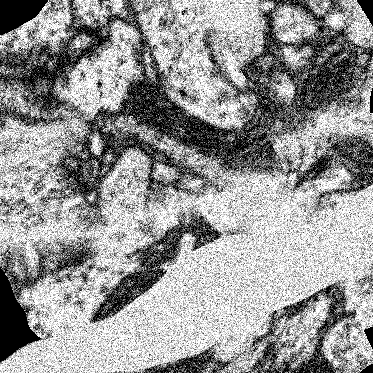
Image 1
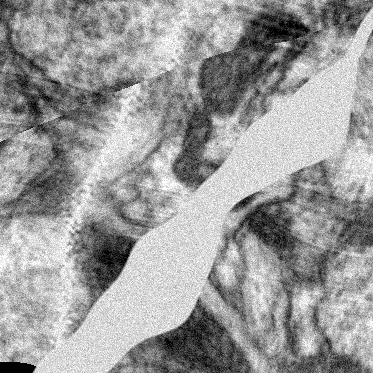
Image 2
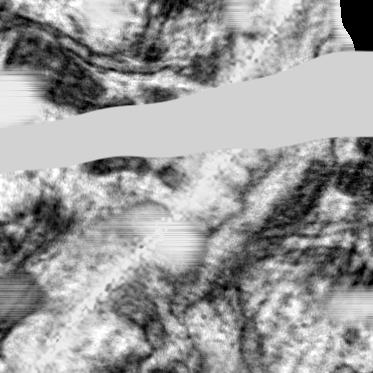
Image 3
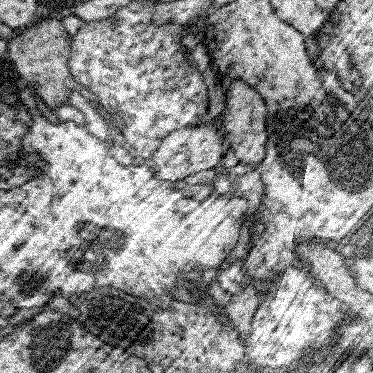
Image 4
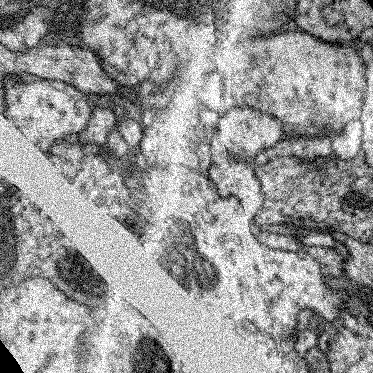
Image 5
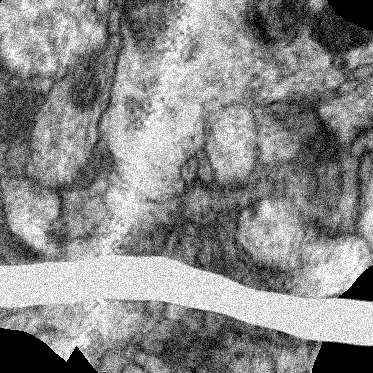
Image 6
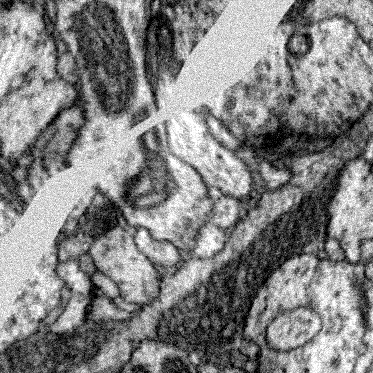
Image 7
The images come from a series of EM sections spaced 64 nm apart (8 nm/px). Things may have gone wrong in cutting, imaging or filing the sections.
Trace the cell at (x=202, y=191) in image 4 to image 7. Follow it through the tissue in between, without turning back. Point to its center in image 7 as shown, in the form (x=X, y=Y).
(x=212, y=240)

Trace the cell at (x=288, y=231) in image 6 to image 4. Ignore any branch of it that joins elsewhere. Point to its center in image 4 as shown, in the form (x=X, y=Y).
(x=244, y=120)

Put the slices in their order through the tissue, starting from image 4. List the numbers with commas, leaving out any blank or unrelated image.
4, 5, 6, 3, 1, 2, 7

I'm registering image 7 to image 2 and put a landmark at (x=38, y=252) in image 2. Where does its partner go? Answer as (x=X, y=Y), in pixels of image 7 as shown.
(x=290, y=292)

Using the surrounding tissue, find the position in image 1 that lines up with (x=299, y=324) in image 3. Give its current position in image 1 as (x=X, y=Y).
(x=196, y=36)

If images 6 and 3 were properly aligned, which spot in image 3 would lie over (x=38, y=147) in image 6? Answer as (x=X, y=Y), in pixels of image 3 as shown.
(x=203, y=11)

